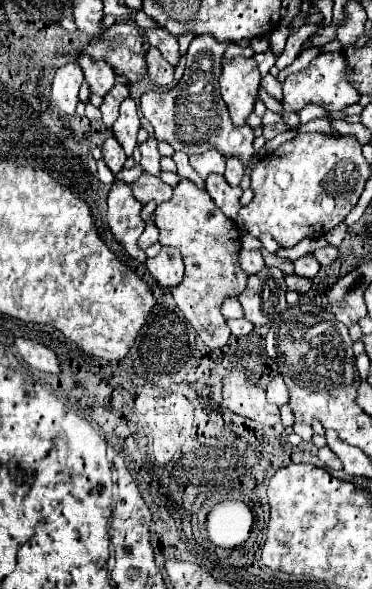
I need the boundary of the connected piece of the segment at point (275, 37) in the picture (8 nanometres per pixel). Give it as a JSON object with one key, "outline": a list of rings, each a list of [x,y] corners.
{"outline":[[[280,26],[280,28],[276,28],[276,30],[270,34],[270,52],[272,52],[274,56],[280,56],[280,54],[282,54],[288,36],[290,36],[290,30],[288,30],[286,26]]]}

